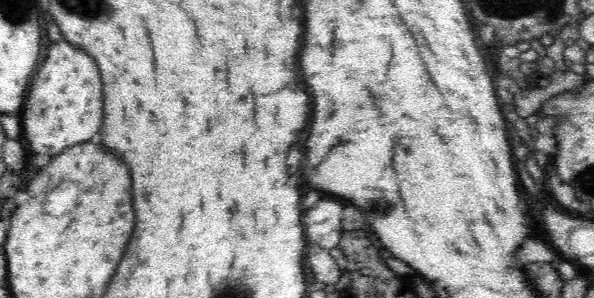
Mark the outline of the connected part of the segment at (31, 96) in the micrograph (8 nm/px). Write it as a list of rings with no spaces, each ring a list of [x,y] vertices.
[[[58,42],[48,48],[48,58],[34,78],[22,106],[22,130],[34,154],[58,156],[64,148],[88,142],[102,126],[102,80],[96,62],[84,50]]]

